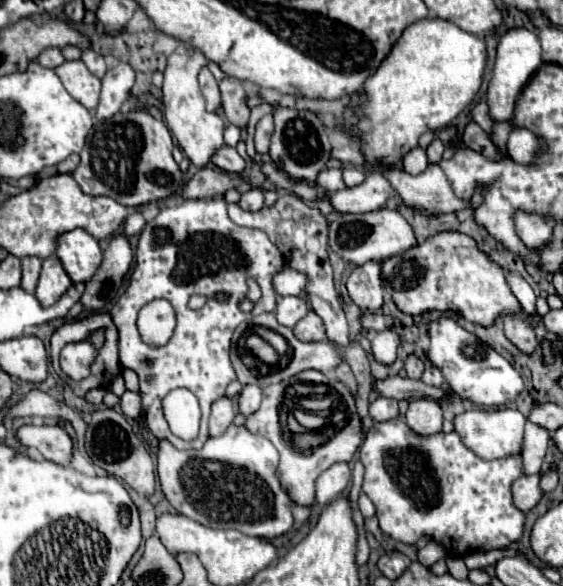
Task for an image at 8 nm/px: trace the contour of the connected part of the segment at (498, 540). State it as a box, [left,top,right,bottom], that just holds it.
[360,419,526,557]

